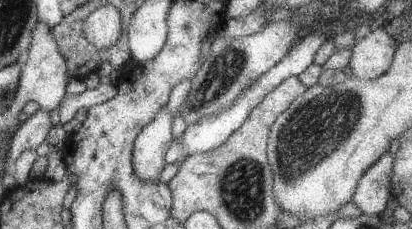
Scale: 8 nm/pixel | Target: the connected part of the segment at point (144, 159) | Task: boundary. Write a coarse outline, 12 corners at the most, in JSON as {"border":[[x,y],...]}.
{"border":[[167,107],[134,137],[132,168],[157,182],[173,140]]}

